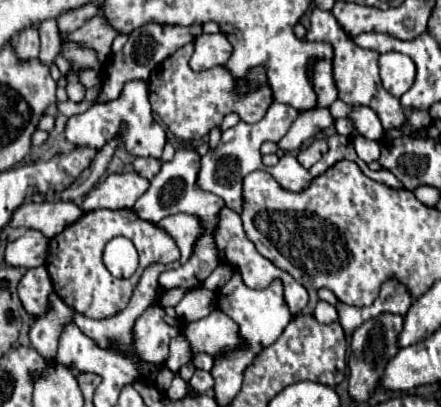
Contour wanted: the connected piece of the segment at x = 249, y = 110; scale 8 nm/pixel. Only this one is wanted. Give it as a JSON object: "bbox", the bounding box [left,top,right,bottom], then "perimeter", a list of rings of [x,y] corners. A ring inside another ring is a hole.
{"bbox":[147,44,273,140],"perimeter":[[[185,44],[183,48],[179,48],[175,56],[169,56],[167,60],[163,60],[163,64],[159,64],[159,68],[155,68],[155,72],[151,72],[147,86],[153,112],[165,122],[165,126],[177,138],[185,138],[185,140],[203,138],[211,132],[211,128],[219,126],[223,116],[229,112],[237,112],[241,120],[249,124],[255,124],[265,116],[269,104],[273,102],[269,88],[261,86],[257,92],[247,94],[243,98],[233,96],[229,70],[225,66],[215,66],[211,70],[193,72],[187,64],[191,54],[193,54],[193,44]]]}

